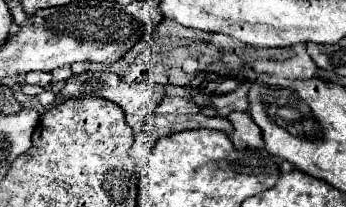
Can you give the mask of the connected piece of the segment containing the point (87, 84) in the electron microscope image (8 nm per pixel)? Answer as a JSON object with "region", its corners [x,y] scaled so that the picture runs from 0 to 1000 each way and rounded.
{"region":[[[243,348],[231,367],[191,386],[191,406],[173,444],[173,473],[243,473],[243,464],[266,464],[266,454],[306,473],[318,493],[335,493],[364,541],[364,589],[382,609],[387,638],[405,638],[416,570],[434,560],[445,541],[445,512],[457,512],[457,493],[480,464],[474,415],[462,415],[462,406],[410,396],[410,406],[370,415],[353,377],[341,377],[335,357],[318,357],[318,348]]]}

